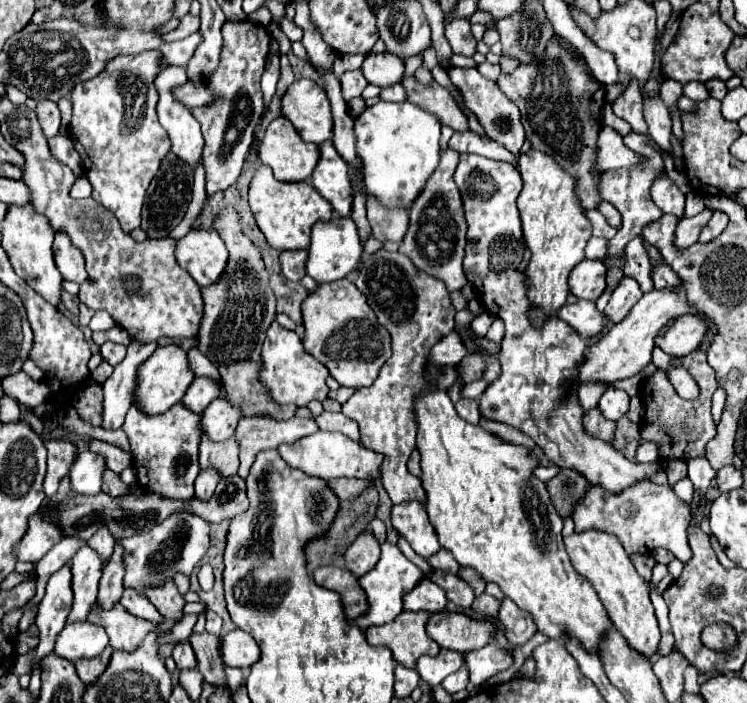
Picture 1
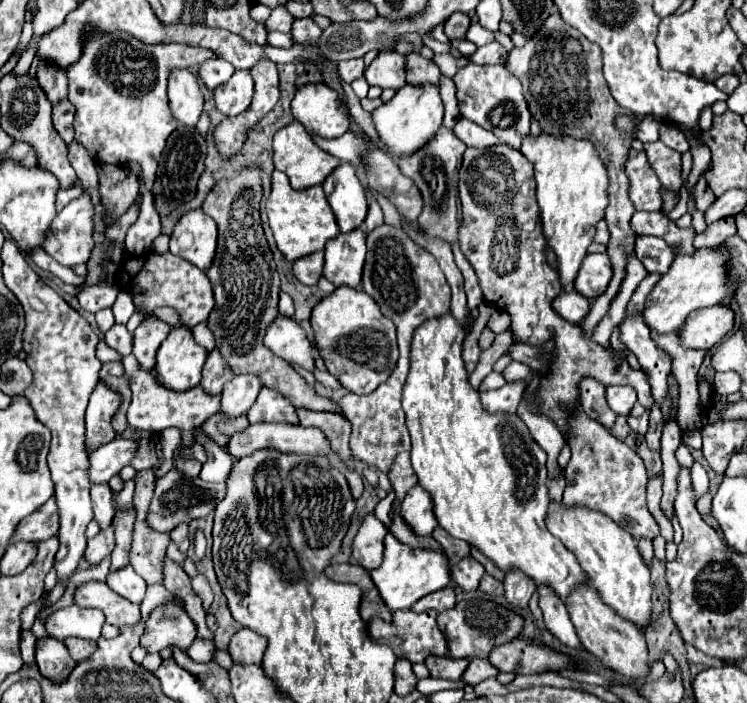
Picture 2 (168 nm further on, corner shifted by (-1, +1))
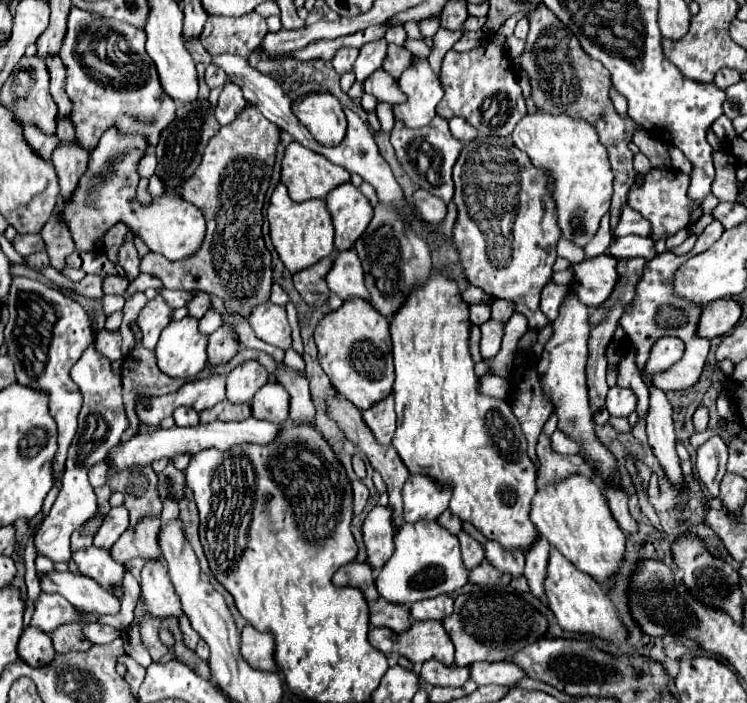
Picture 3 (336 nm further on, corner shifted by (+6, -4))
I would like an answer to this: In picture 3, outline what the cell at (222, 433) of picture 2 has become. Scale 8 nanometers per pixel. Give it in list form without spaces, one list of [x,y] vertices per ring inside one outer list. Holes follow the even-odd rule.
[[[221,401],[217,403],[215,407],[211,409],[205,409],[199,413],[201,421],[207,423],[207,421],[213,421],[213,419],[225,419],[225,421],[239,421],[239,419],[247,419],[251,415],[251,405],[247,403],[241,403],[241,405],[235,405],[231,401]]]

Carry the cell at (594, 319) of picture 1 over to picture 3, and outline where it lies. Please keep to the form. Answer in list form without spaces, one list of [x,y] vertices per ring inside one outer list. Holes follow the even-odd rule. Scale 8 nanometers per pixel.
[[[553,281],[543,287],[543,291],[541,291],[541,311],[549,317],[549,321],[557,319],[557,311],[559,311],[561,299],[565,297],[565,291],[567,291],[567,287],[557,285]]]

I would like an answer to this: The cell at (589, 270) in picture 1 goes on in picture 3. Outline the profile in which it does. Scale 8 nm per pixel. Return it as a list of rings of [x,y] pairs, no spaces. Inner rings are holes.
[[[609,255],[585,259],[573,265],[577,279],[577,295],[589,307],[599,307],[605,299],[611,297],[619,275],[617,275],[617,259]]]

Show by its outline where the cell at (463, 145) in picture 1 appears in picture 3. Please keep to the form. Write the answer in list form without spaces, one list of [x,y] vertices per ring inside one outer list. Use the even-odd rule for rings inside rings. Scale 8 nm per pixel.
[[[451,117],[451,119],[449,119],[449,127],[451,127],[453,135],[455,135],[459,141],[463,141],[463,143],[469,143],[469,139],[473,139],[473,137],[477,135],[475,127],[469,125],[465,119],[459,119],[459,117]]]

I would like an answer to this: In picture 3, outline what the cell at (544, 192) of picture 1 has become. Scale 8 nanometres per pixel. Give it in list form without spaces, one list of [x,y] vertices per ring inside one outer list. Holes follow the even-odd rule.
[[[537,109],[533,115],[525,115],[515,131],[513,143],[525,151],[535,167],[545,167],[555,179],[555,203],[559,215],[559,227],[565,239],[575,241],[583,247],[599,227],[601,217],[609,211],[613,195],[613,171],[609,165],[607,149],[597,137],[597,129],[571,115],[551,115]]]

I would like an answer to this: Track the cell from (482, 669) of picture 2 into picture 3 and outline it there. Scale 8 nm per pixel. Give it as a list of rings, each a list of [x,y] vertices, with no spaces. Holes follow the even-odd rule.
[[[501,661],[501,663],[473,663],[471,665],[471,679],[477,685],[505,685],[505,687],[515,687],[521,679],[525,677],[523,669],[517,667],[515,663]]]

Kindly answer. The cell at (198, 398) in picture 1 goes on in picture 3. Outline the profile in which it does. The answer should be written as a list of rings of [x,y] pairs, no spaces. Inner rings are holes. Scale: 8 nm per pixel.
[[[221,325],[217,331],[213,331],[213,335],[209,335],[209,363],[213,365],[221,365],[227,363],[235,353],[239,351],[239,343],[233,337],[233,331],[225,325]]]

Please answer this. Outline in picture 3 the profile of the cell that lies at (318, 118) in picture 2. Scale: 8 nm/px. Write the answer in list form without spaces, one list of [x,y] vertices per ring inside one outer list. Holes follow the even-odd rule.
[[[307,93],[293,103],[295,117],[309,129],[317,143],[335,147],[343,141],[347,119],[341,103],[331,93]]]

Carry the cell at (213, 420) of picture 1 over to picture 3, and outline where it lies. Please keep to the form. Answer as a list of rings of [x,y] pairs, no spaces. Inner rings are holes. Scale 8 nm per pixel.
[[[245,361],[227,375],[227,399],[247,403],[269,381],[269,371],[259,361]]]

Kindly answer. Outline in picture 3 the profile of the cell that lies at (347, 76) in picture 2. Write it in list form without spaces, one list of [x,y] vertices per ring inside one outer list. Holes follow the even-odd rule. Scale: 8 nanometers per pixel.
[[[341,47],[341,49],[337,49],[337,53],[335,53],[331,63],[333,63],[337,73],[347,73],[347,71],[353,69],[353,63],[355,63],[357,55],[359,55],[359,49],[355,49],[355,47]]]

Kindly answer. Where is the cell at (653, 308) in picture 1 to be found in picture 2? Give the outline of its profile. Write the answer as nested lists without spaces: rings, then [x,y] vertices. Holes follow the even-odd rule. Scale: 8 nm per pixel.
[[[702,248],[694,256],[676,256],[670,270],[656,282],[652,292],[644,302],[644,322],[652,332],[668,334],[678,330],[684,324],[684,318],[692,310],[716,306],[722,298],[730,294],[730,286],[726,286],[728,272],[728,256],[720,248]]]

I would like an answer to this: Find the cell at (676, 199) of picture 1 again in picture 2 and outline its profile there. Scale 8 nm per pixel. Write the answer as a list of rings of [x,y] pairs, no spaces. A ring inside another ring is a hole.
[[[660,140],[644,144],[648,162],[652,170],[656,172],[662,188],[666,192],[672,192],[676,198],[680,198],[682,188],[682,164],[680,164],[680,152],[664,146]]]

